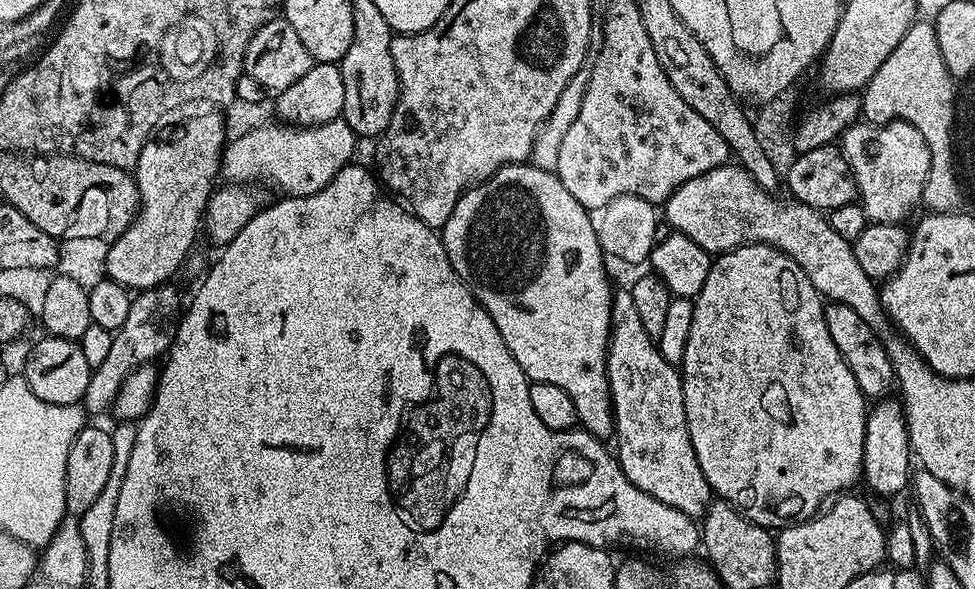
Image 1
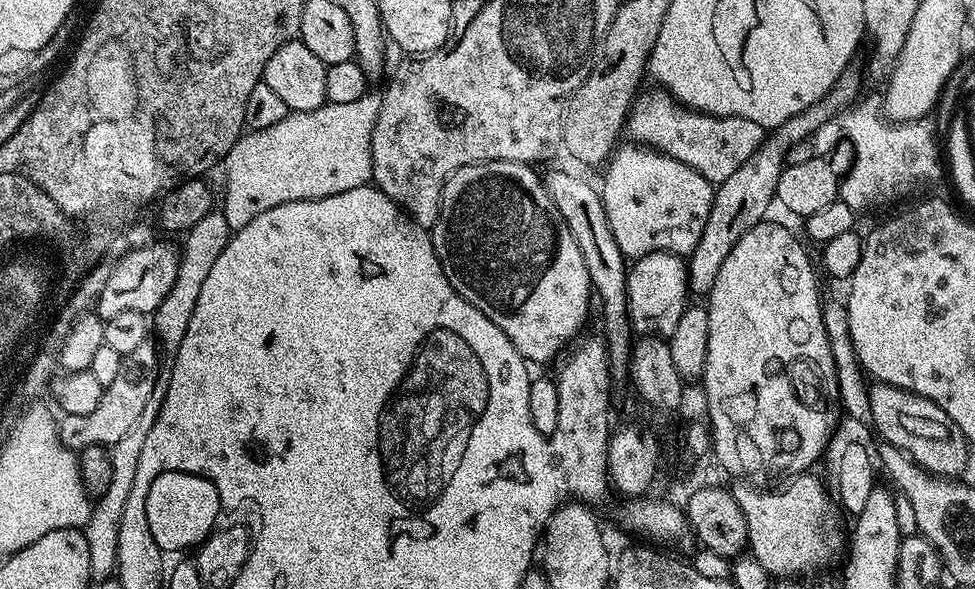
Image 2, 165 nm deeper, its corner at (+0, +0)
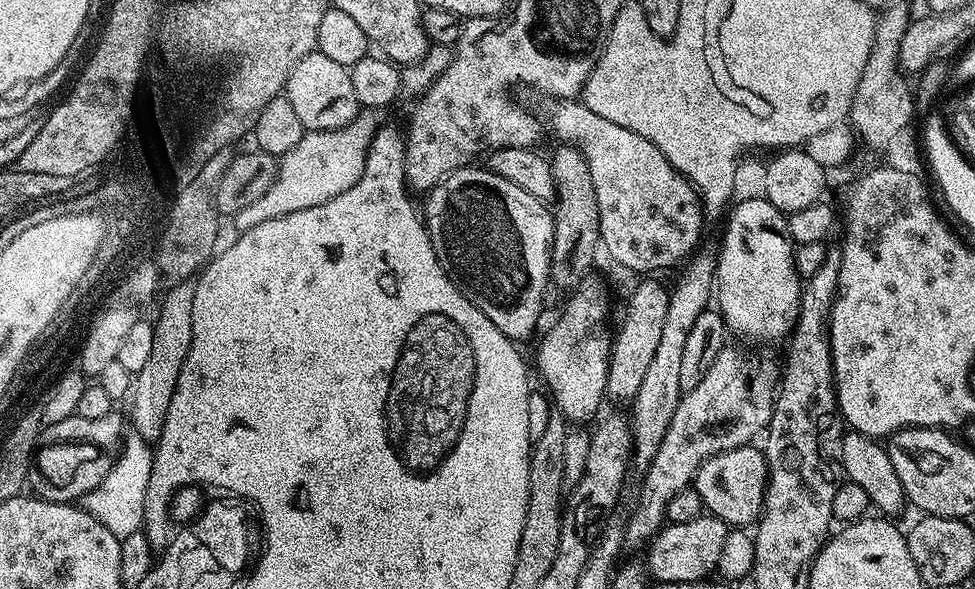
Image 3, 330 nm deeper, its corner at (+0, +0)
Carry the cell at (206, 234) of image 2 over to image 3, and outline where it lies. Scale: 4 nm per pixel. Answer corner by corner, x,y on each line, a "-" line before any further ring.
187,282
180,283
174,286
172,289
165,292
162,299
159,301
160,313
154,316
154,323
152,329
154,330
154,346
150,346
150,358
146,358
146,366
142,366
142,370
138,370
134,373
134,379
132,381
132,390
130,393
130,401
132,400
132,420
130,416
130,424
134,427
135,435
141,436
146,443
150,446
155,445
156,441
160,439
162,434
162,426
166,426
166,414
170,410
170,398
174,398
174,390
178,386
178,374
182,374
182,362
186,362
186,354
190,350
190,342
192,341
192,311
194,310
194,290
196,289
195,283

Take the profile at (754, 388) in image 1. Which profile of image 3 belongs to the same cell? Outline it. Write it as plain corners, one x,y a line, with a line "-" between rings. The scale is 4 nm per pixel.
744,200
727,213
728,225
724,228
724,241
716,256
715,299
720,300
718,311
724,317
727,331
744,340
780,340
791,336
800,309
802,278
796,272
794,245
788,239
788,221
769,200

